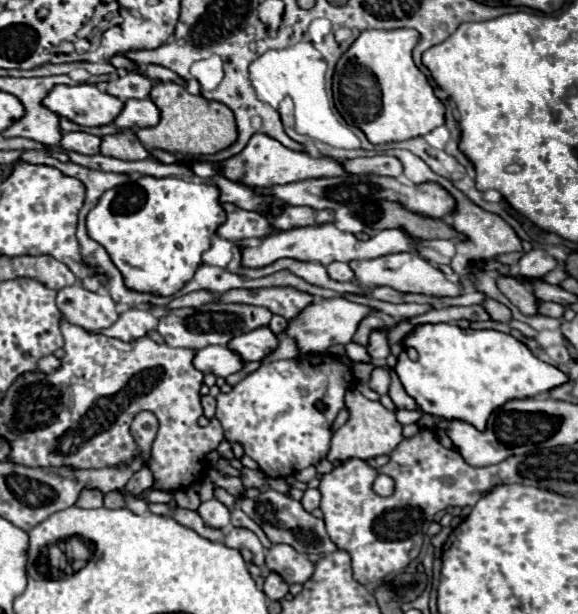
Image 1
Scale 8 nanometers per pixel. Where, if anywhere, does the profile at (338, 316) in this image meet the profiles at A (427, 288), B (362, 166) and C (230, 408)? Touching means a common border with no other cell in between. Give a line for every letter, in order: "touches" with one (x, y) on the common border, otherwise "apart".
A: apart
B: apart
C: touches (314, 354)

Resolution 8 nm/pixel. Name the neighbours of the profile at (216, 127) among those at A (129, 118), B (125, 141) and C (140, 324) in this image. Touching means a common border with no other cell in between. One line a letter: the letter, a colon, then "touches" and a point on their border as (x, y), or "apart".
A: touches (160, 115)
B: touches (141, 141)
C: apart

